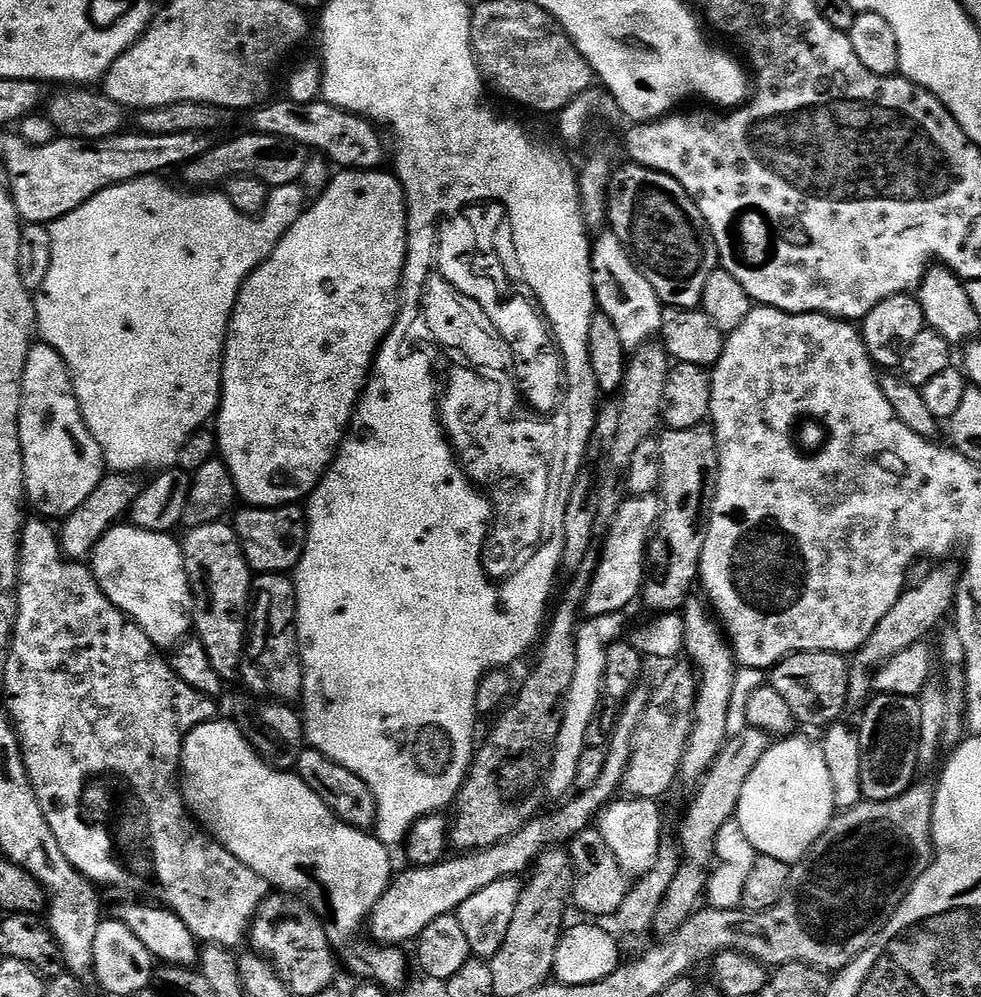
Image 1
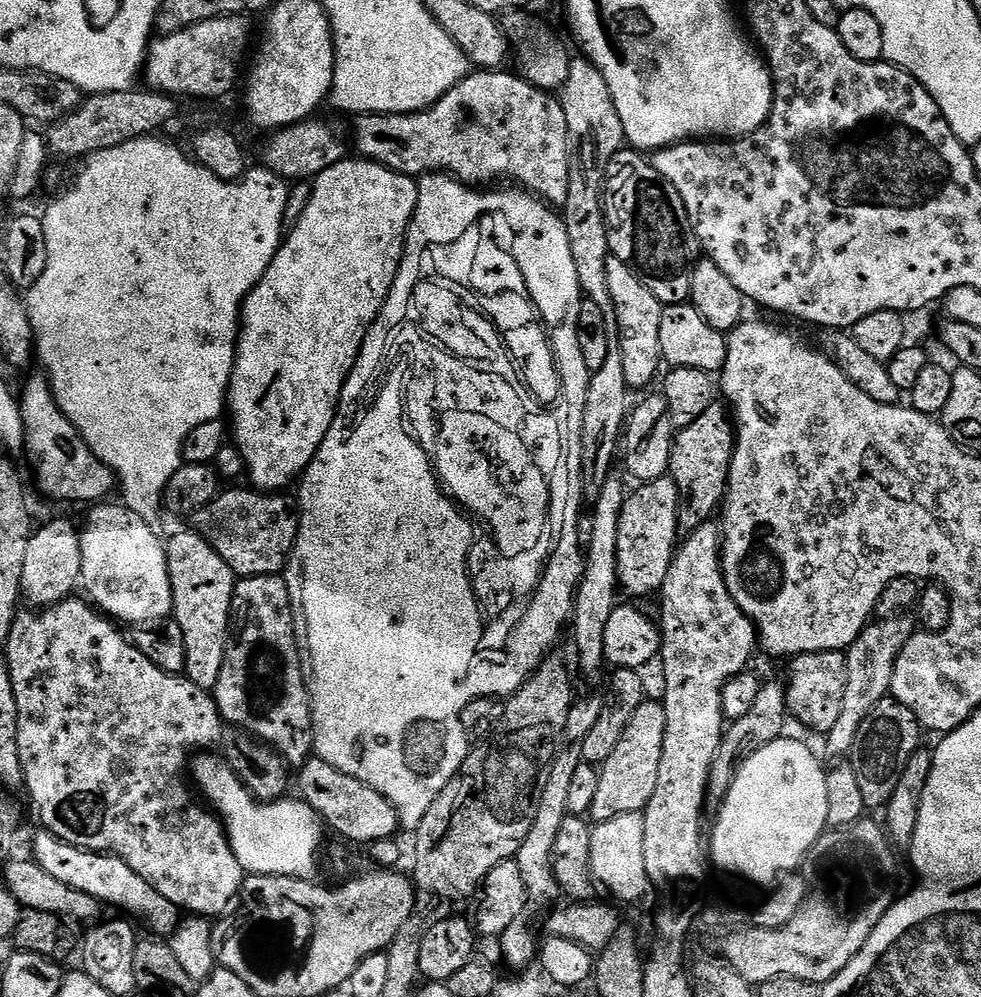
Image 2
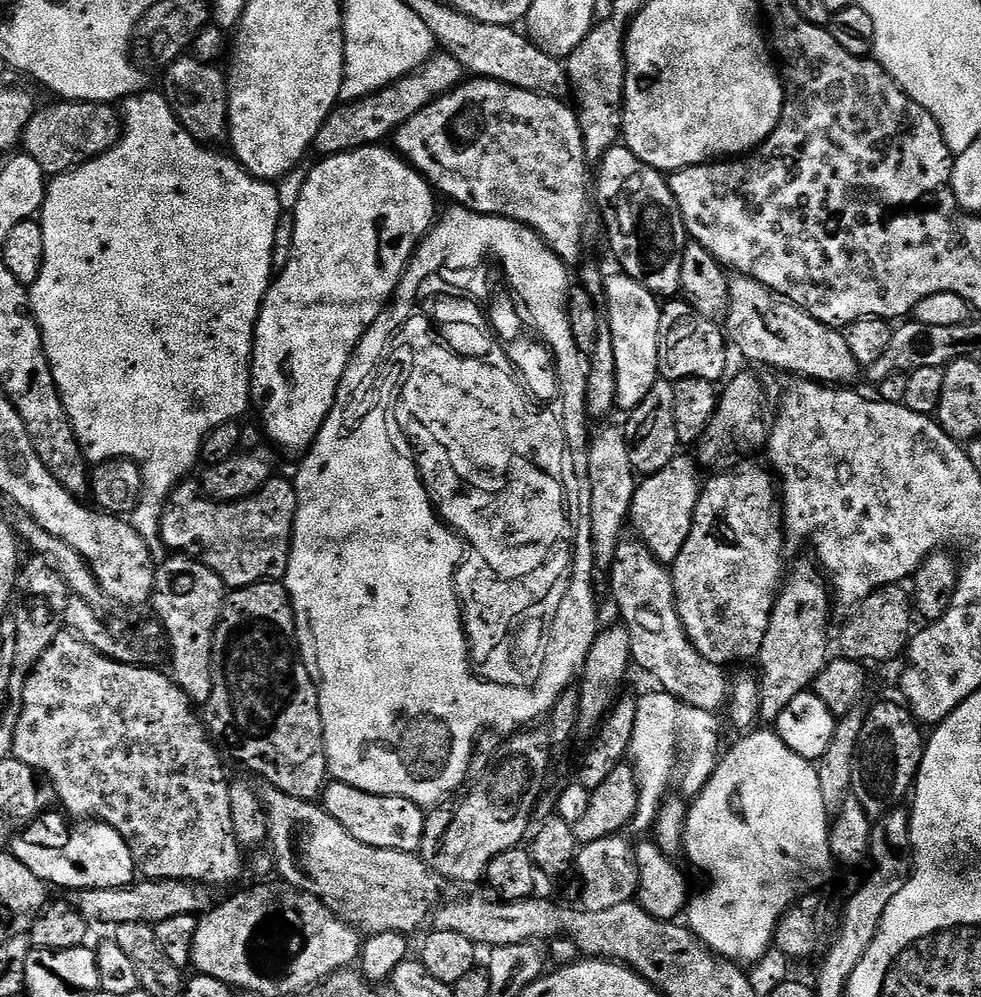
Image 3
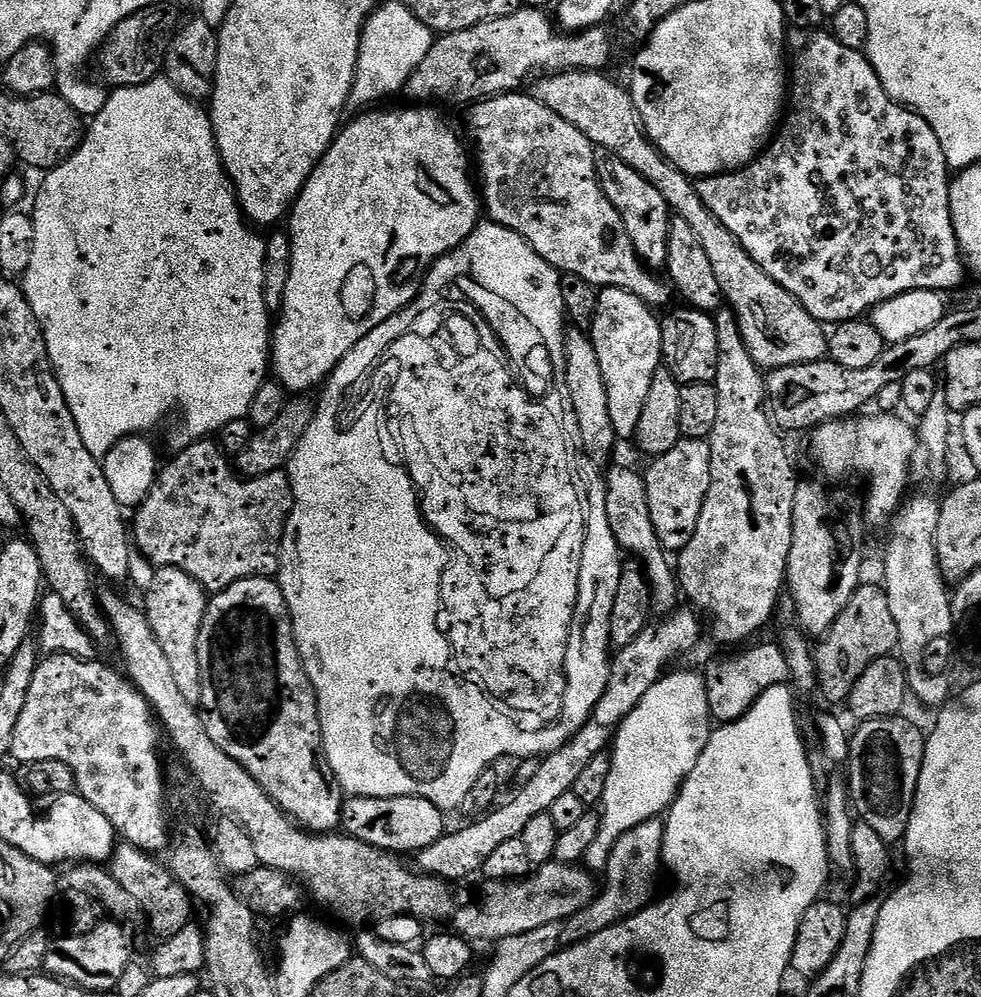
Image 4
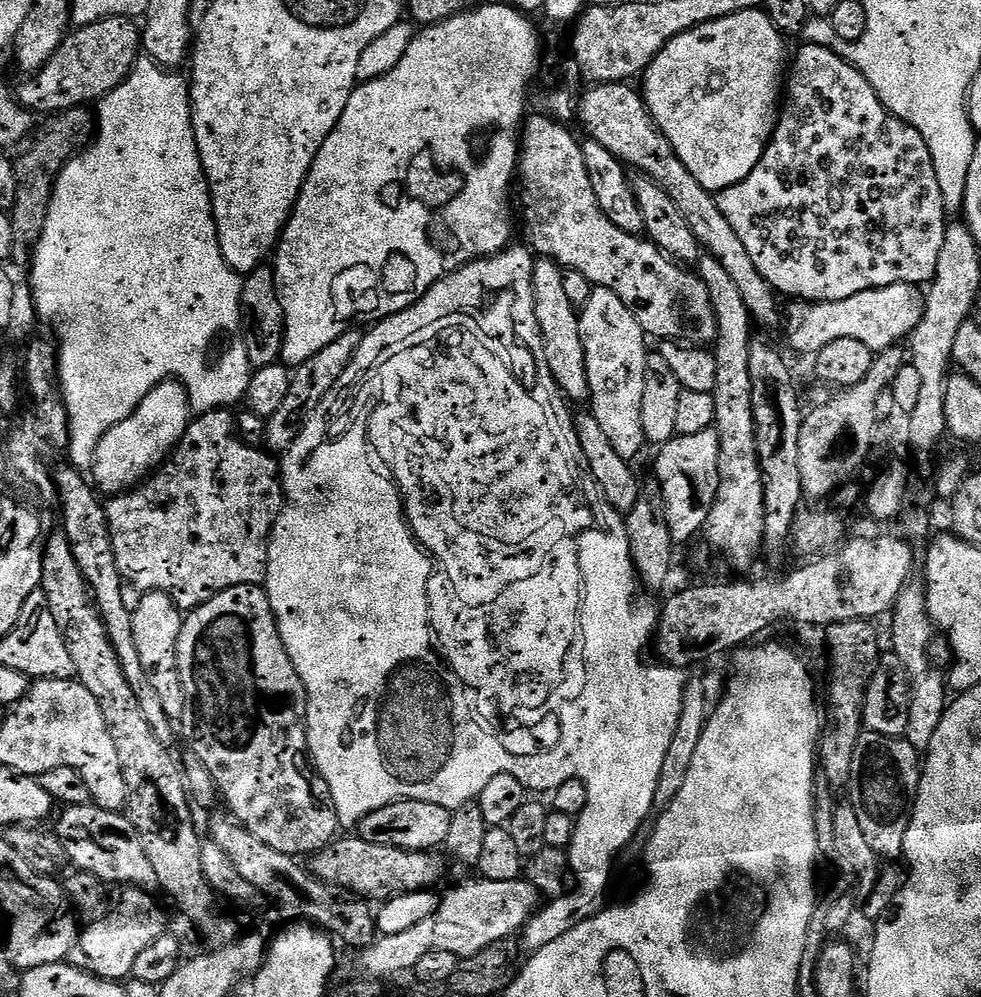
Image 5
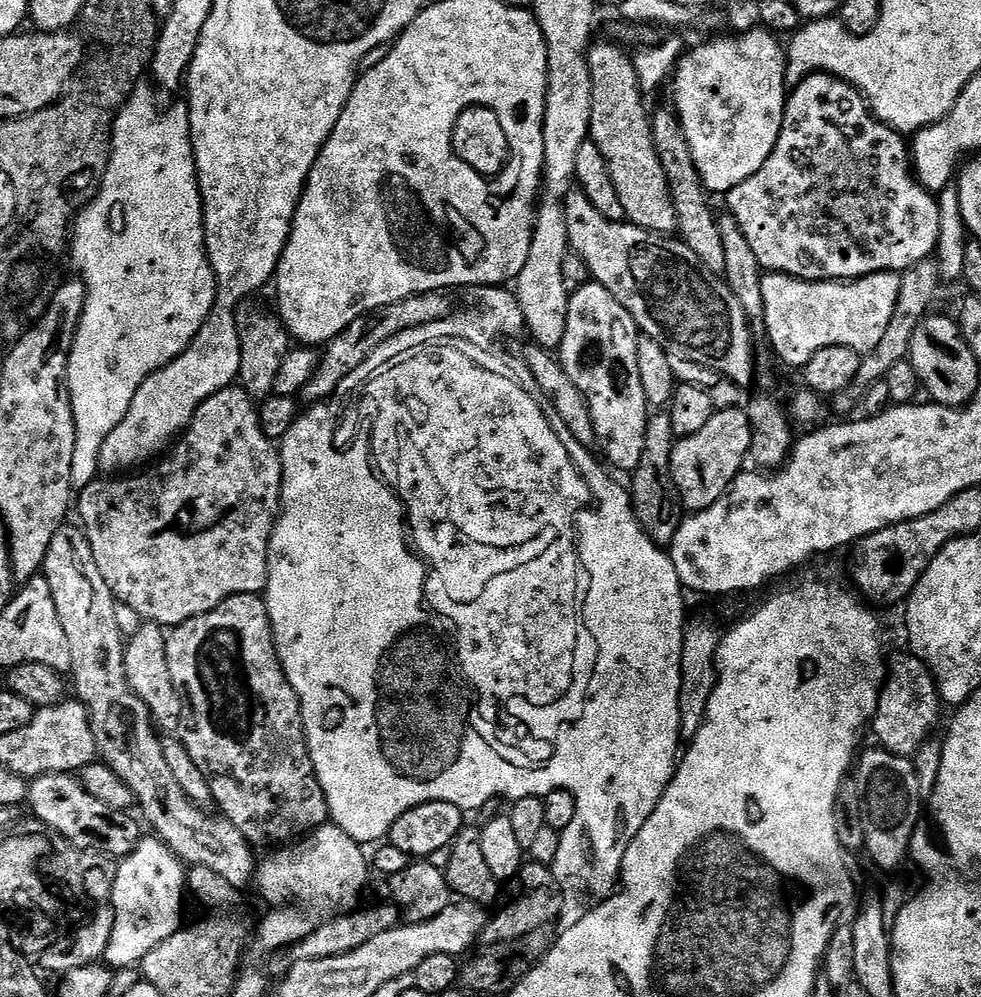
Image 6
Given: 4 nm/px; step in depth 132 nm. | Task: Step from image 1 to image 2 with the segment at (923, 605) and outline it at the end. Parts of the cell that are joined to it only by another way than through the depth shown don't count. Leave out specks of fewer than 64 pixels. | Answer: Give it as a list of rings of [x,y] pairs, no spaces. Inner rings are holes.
[[[908,614],[880,618],[863,628],[857,640],[846,649],[846,694],[842,694],[842,711],[838,713],[838,722],[834,722],[834,730],[826,733],[830,755],[847,757],[851,753],[854,738],[858,738],[858,726],[891,693],[898,654],[902,654],[902,646],[906,646],[917,628],[917,621]]]

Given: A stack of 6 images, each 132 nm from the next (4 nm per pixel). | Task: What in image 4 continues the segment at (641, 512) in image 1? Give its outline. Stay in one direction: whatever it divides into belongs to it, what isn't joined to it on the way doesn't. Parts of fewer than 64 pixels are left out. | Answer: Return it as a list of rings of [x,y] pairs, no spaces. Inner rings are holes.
[[[680,439],[670,451],[651,461],[648,472],[643,473],[646,486],[646,502],[650,510],[650,522],[654,522],[654,534],[658,534],[661,548],[669,554],[678,554],[694,538],[694,526],[702,514],[702,502],[706,502],[706,490],[710,490],[710,450],[707,440]]]

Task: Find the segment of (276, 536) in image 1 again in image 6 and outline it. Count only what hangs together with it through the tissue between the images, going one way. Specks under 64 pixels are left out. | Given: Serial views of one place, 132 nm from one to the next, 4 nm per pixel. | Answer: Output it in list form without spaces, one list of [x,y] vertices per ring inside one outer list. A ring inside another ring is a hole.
[[[233,386],[218,390],[218,394],[206,398],[206,402],[198,406],[194,418],[175,441],[174,447],[156,466],[156,472],[141,471],[123,478],[97,478],[90,482],[90,486],[79,489],[78,492],[79,523],[84,529],[84,537],[90,542],[90,550],[94,550],[94,562],[98,562],[98,570],[102,573],[102,578],[106,578],[106,586],[110,586],[117,601],[136,610],[141,621],[171,630],[190,618],[198,618],[214,610],[222,602],[226,602],[226,598],[238,594],[263,593],[268,586],[268,543],[280,514],[282,462],[279,447],[263,433],[258,404],[254,397],[244,388]]]

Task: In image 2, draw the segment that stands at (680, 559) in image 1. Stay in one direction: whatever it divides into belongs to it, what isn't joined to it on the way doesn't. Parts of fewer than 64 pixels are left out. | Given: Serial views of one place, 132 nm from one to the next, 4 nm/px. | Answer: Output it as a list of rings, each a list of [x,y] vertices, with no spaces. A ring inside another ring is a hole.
[[[717,402],[698,418],[698,422],[690,422],[690,426],[679,429],[675,433],[672,442],[672,467],[670,475],[676,483],[676,489],[680,495],[680,526],[685,533],[694,531],[698,525],[711,521],[712,516],[717,515],[718,509],[724,502],[724,491],[728,489],[728,475],[730,474],[730,462],[736,445],[736,430],[733,424],[734,417],[729,405]]]

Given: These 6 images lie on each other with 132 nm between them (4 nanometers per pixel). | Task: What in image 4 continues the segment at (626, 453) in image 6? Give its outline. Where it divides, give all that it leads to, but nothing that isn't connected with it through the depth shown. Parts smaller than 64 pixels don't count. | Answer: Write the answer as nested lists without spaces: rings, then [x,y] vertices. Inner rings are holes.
[[[602,288],[595,293],[591,320],[590,339],[602,372],[610,422],[617,437],[635,437],[638,418],[642,418],[642,406],[646,404],[646,394],[650,392],[650,382],[662,368],[660,320],[649,305],[642,303],[634,293],[621,288]]]

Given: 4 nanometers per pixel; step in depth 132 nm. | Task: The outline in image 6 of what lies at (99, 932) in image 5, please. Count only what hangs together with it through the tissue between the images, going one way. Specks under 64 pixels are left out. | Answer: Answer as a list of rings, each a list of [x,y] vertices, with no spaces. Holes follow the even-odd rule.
[[[148,834],[140,841],[129,856],[123,857],[116,865],[116,877],[110,897],[110,907],[114,914],[114,926],[110,934],[110,946],[106,946],[103,963],[113,970],[132,970],[135,966],[143,965],[146,954],[154,950],[154,946],[166,942],[182,926],[186,908],[186,868],[179,856],[171,852],[164,841],[155,835]]]

